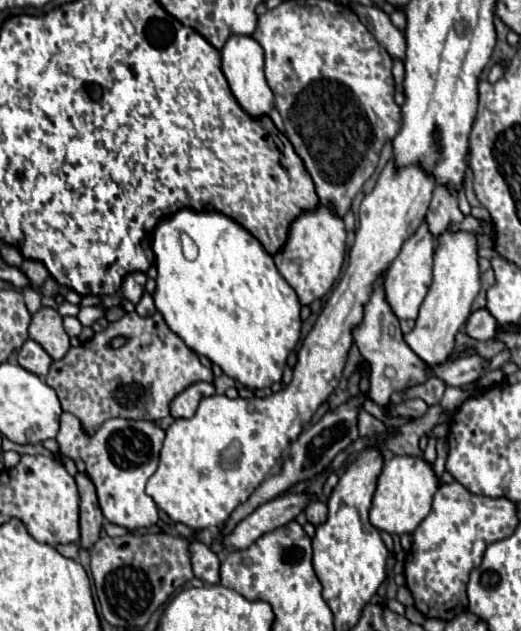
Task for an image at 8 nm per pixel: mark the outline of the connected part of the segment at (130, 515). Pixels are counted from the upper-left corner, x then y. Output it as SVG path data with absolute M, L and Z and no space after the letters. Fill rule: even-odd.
M63 414L61 430L55 440L59 444L59 452L65 458L71 460L81 458L85 462L85 472L95 484L103 516L111 524L119 524L129 530L141 530L157 524L159 520L157 504L145 492L145 484L157 470L163 438L165 432L161 430L161 426L149 420L111 418L105 420L93 434L87 434L77 416Z

